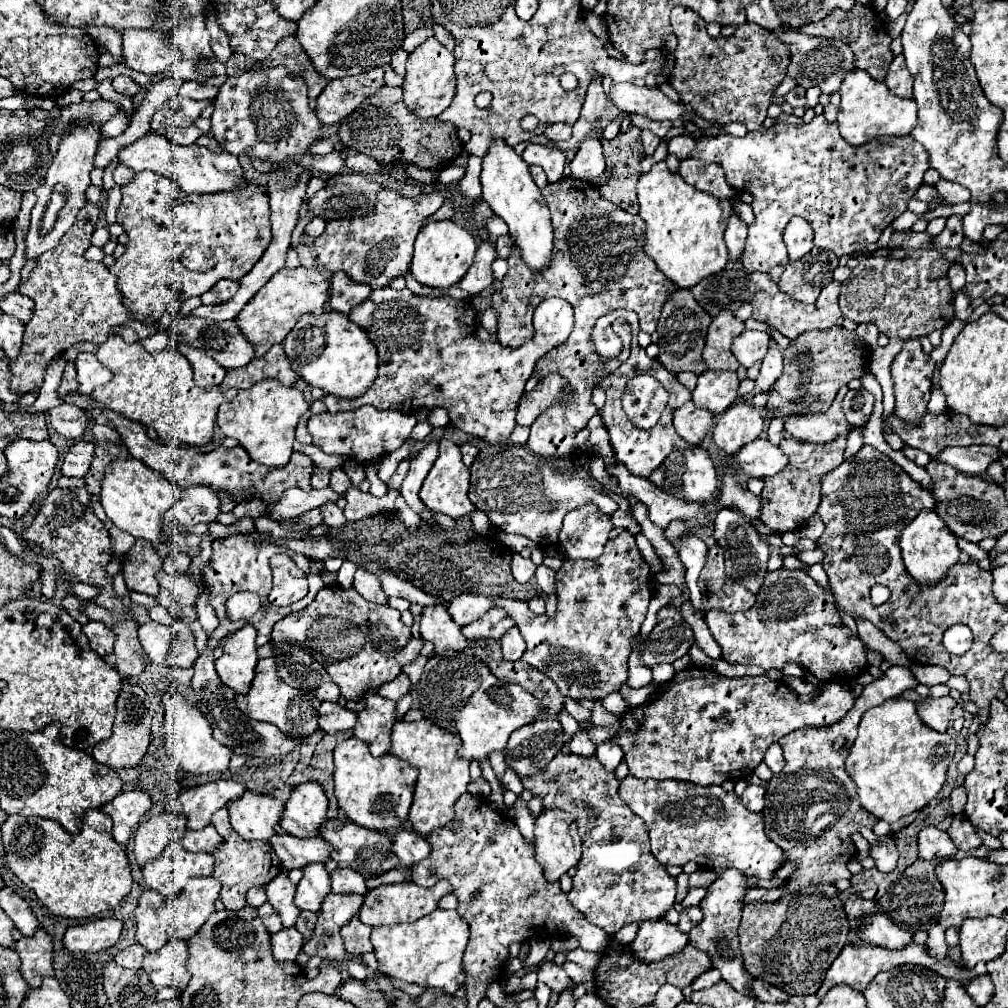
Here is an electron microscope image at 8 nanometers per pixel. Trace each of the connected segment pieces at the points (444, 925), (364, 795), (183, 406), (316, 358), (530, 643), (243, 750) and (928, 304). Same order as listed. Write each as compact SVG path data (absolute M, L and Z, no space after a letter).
M441 910L419 918L411 924L379 926L371 932L373 952L379 960L379 970L391 978L419 984L423 988L441 988L453 994L465 982L461 968L463 950L469 940L469 926L455 910Z
M351 736L333 750L335 798L347 818L371 830L397 830L409 814L417 770L393 754L375 758L363 740Z
M109 336L95 352L101 364L113 372L113 380L93 390L95 402L133 422L155 428L155 432L175 446L207 446L213 438L215 414L223 402L235 396L235 388L221 392L219 386L199 388L193 382L193 368L171 344L161 352L147 352L139 342L127 344L121 336Z
M341 312L305 314L283 340L283 348L299 378L309 386L321 388L325 394L353 400L363 396L375 382L377 350L367 334Z
M625 530L625 532L621 532L617 538L613 538L613 540L609 540L609 542L605 544L605 550L603 550L601 558L577 561L564 559L563 566L557 570L557 594L559 594L557 614L555 614L551 620L545 618L545 616L535 616L525 602L519 602L519 600L503 600L503 598L491 598L491 600L495 600L495 606L505 608L505 612L515 620L515 626L519 628L521 636L525 638L527 652L523 652L523 658L521 658L523 662L527 662L527 664L535 666L537 670L541 670L543 674L547 674L547 676L559 686L559 690L561 690L563 696L569 696L569 698L575 698L575 700L579 700L579 698L593 698L593 700L597 700L597 698L607 696L607 694L613 692L613 690L619 690L621 684L627 680L627 658L629 658L629 652L631 652L631 640L639 634L639 626L641 626L641 622L645 620L647 606L649 606L649 600L651 600L651 592L649 592L649 586L647 586L647 578L649 578L649 564L641 558L641 554L639 554L639 550L637 550L637 544L635 544L635 538Z
M207 646L201 656L195 660L195 676L191 682L193 688L193 700L195 706L201 710L201 714L207 718L207 722L213 728L213 736L225 744L227 748L231 748L235 754L247 754L247 756L259 756L259 758L277 758L277 756L285 756L289 754L295 746L299 746L305 738L289 738L285 736L281 730L277 730L277 726L267 724L267 722L255 722L249 720L235 704L235 690L227 688L217 672L215 672L215 656L211 652L211 648Z
M949 216L945 230L933 238L931 246L909 250L905 258L859 258L859 266L841 286L841 310L855 322L869 322L887 338L921 338L937 328L945 328L953 318L953 290L947 276L931 278L931 266L943 260L945 248L959 248L963 242L961 216Z

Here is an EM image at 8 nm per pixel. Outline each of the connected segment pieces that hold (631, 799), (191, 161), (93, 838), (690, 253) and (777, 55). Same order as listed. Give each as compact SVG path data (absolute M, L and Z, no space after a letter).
M627 776L619 786L619 798L643 818L651 840L651 854L661 866L683 866L693 860L715 874L721 874L725 868L737 868L745 876L773 878L773 872L783 864L783 850L763 832L763 816L747 812L741 798L735 792L725 792L721 786L697 786L681 780L639 780Z
M149 132L137 142L125 146L119 156L117 156L125 166L133 168L135 172L139 170L151 170L155 174L167 176L169 180L177 182L183 192L187 194L215 194L215 192L235 192L239 184L243 184L243 168L237 164L239 160L227 152L213 154L207 148L201 148L197 144L189 146L177 146L171 144L163 134Z
M87 810L79 834L69 834L59 822L45 818L9 816L1 826L5 858L13 874L37 894L51 914L85 920L117 908L133 886L127 854L113 840L111 826L103 810Z
M665 162L653 164L653 168L643 174L637 182L637 198L639 198L639 216L645 220L647 230L645 230L645 254L653 258L657 268L677 286L681 288L693 288L699 280L703 280L709 274L715 274L725 268L729 254L723 242L723 230L727 224L727 218L731 214L731 202L729 200L719 200L715 196L709 196L705 192L695 190L691 184L687 184L679 174L671 172Z
M677 6L671 12L671 26L677 36L675 66L669 84L679 92L685 104L691 104L697 116L711 122L741 122L747 130L757 130L775 96L775 88L787 76L791 52L775 32L757 24L743 24L733 36L711 38L705 22L689 8Z

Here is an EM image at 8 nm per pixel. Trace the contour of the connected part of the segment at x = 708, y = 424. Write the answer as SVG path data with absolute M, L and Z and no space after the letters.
M691 402L681 406L673 414L675 430L685 442L693 446L699 446L705 440L705 436L713 428L713 422L715 422L715 416L711 412L707 412L705 408L695 408Z

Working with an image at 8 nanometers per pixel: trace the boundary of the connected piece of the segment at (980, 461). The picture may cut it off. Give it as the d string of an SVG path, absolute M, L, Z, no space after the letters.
M965 446L965 448L943 448L933 460L953 466L963 474L983 474L987 466L1001 456L999 448L989 446Z

